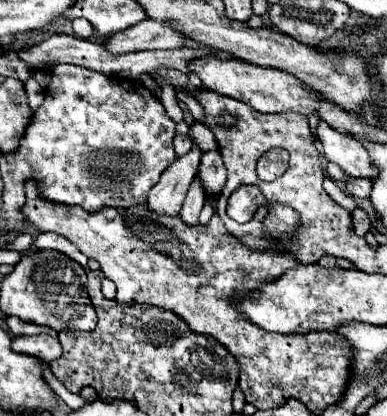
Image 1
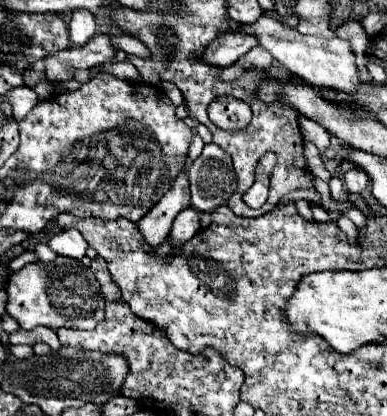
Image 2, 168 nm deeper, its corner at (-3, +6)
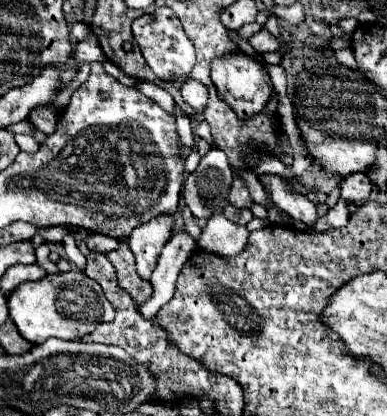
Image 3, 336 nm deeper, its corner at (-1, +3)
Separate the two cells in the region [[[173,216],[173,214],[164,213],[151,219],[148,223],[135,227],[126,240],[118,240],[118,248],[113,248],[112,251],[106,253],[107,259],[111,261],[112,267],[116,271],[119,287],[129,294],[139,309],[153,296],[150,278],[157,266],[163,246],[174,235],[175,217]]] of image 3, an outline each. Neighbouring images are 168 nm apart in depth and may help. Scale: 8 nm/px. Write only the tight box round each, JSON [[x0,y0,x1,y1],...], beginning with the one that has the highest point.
[[127,213,174,280],[106,239,153,309]]

